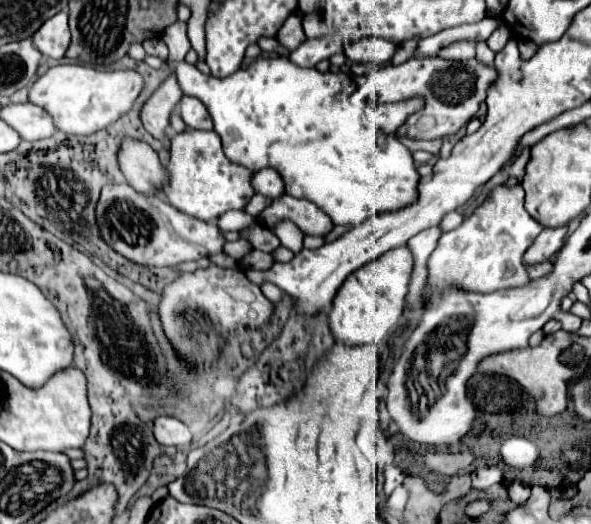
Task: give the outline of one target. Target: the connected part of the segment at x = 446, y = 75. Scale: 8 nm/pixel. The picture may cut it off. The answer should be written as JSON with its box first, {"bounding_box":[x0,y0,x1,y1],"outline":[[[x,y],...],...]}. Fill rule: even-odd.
{"bounding_box":[375,57,497,139],"outline":[[[411,57],[401,65],[389,65],[375,71],[375,85],[381,103],[397,103],[413,97],[425,97],[425,109],[415,111],[399,127],[397,137],[411,139],[437,139],[451,133],[457,133],[465,127],[479,105],[487,97],[489,85],[497,81],[497,69],[485,65],[475,57],[469,61],[445,61],[441,57]]]}

